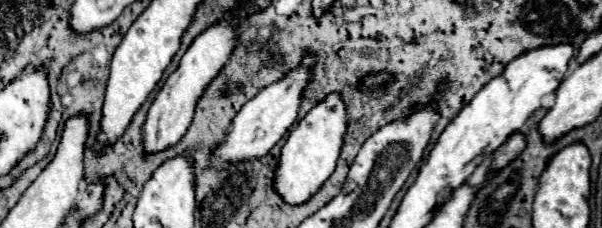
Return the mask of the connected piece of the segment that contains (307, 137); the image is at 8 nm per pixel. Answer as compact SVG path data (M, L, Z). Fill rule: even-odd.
M328 95L322 103L318 103L298 125L290 131L280 157L278 167L274 171L272 189L274 193L290 205L302 205L310 197L314 197L324 181L334 173L336 161L342 147L342 137L346 133L346 109L338 95Z

